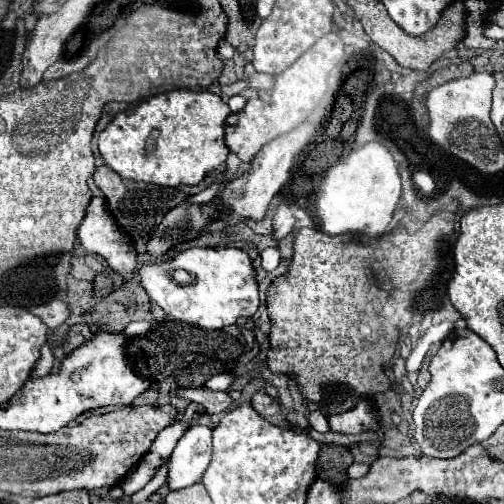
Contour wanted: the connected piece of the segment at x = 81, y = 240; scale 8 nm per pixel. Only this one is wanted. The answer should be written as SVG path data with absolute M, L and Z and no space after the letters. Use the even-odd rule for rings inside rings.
M93 197L89 207L87 207L87 215L83 219L83 223L77 229L77 243L81 247L85 247L87 253L97 253L101 255L107 265L125 279L125 283L131 283L135 279L135 271L137 271L137 249L133 245L133 241L117 227L113 215L109 213L105 199L103 197Z

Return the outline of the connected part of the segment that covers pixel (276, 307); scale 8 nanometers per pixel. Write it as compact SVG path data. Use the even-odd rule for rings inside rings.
M441 211L433 215L417 233L411 243L411 235L405 229L393 231L389 237L357 239L357 235L325 235L319 229L301 229L293 243L293 261L283 277L277 277L267 289L266 306L271 317L267 367L273 373L289 375L297 381L297 389L303 395L309 411L321 411L323 415L337 415L353 409L361 399L385 393L391 383L383 371L383 363L389 361L397 349L401 329L413 317L415 295L431 283L440 272L443 244L455 227L455 215ZM329 387L339 387L339 395L325 393Z

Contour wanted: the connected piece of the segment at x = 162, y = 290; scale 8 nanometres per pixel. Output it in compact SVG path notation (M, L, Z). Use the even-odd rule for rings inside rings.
M193 247L169 261L141 267L139 275L149 297L169 315L171 321L215 331L233 325L237 317L253 317L259 309L257 271L243 249Z

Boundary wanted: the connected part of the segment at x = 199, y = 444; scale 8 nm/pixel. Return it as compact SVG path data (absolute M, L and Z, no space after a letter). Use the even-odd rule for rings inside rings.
M193 425L177 441L167 463L167 489L179 491L201 481L211 463L211 427Z

